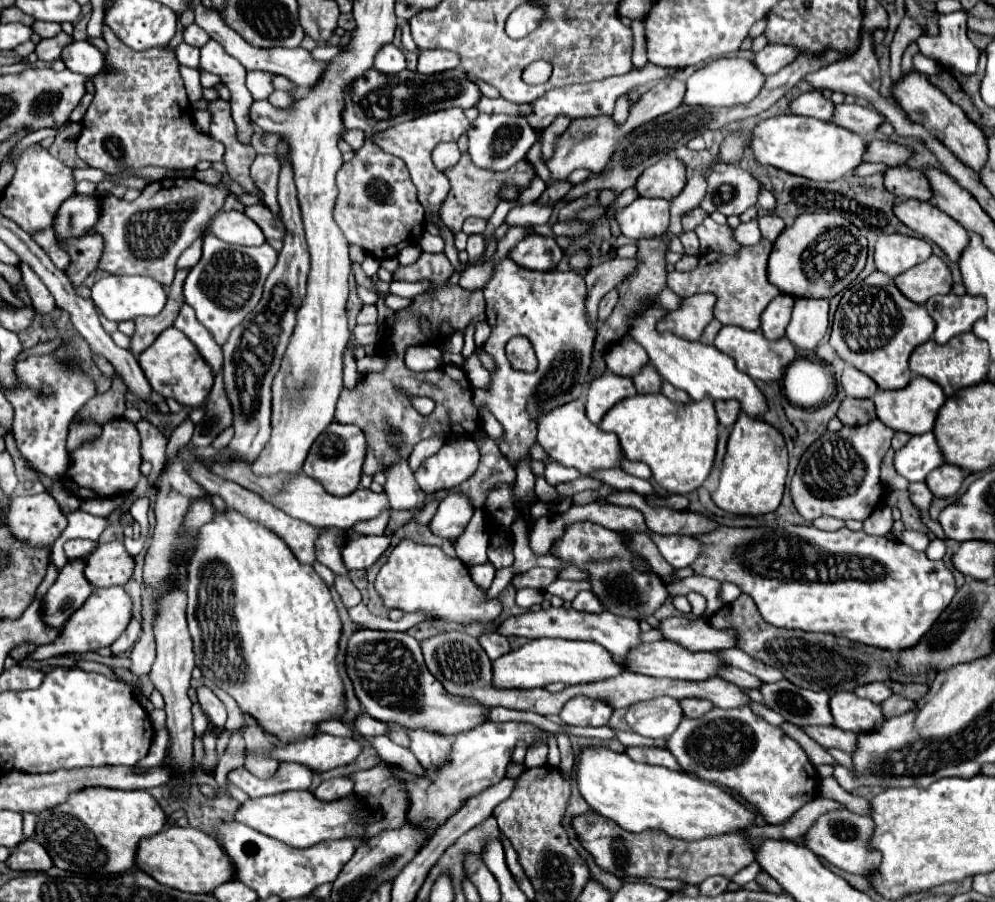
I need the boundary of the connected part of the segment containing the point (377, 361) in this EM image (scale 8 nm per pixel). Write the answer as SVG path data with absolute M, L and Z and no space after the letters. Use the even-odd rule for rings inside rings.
M379 355L357 359L356 364L357 371L359 371L359 373L363 373L363 375L365 375L365 369L367 369L367 373L373 373L373 371L381 371L381 369L385 367L383 357L379 357Z

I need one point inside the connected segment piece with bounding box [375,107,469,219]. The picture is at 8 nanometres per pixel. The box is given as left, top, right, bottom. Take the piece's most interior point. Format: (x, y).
(413, 141)

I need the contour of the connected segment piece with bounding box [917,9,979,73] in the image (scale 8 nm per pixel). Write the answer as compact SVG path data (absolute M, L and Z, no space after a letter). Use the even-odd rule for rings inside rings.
M967 11L939 13L939 29L941 33L937 37L921 35L917 39L919 51L941 65L951 65L961 73L973 73L979 49L967 39Z

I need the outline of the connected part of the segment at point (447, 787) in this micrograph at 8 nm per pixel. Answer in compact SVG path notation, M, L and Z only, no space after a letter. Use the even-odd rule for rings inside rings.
M481 723L479 727L473 727L471 731L461 731L453 737L451 745L451 761L447 761L439 769L425 769L423 777L417 777L413 773L407 773L399 765L389 765L389 769L403 779L403 789L409 797L409 809L407 809L407 821L419 829L425 829L429 833L435 833L463 803L479 791L485 791L487 787L499 783L505 777L505 767L513 755L513 747L519 739L525 739L527 745L531 745L537 737L547 739L547 735L537 729L531 723Z

